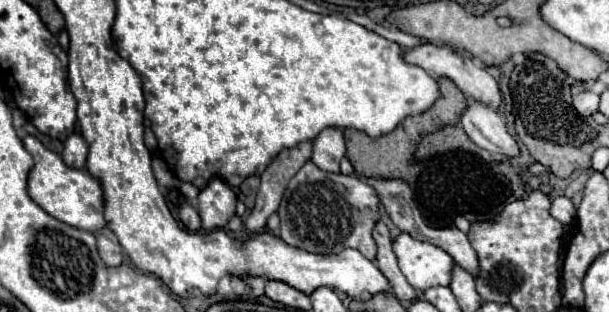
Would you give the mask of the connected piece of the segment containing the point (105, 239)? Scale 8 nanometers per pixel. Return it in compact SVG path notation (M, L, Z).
M101 234L97 236L97 248L99 248L99 254L103 258L103 262L107 266L119 266L123 262L123 252L121 252L121 246L117 240L113 240L109 234Z

